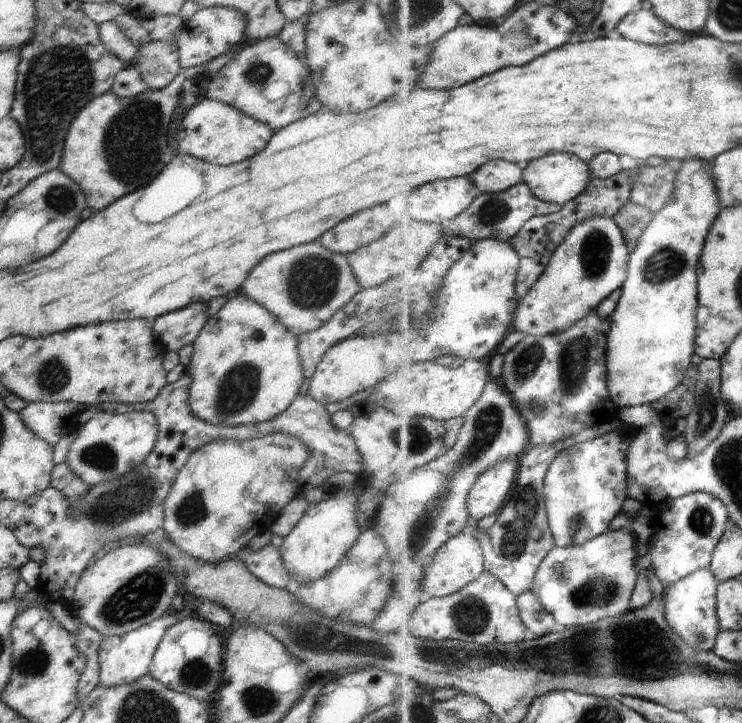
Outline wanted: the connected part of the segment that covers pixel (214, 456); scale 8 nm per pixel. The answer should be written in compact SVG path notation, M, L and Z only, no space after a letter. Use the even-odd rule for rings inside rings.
M266 434L253 440L221 439L206 444L189 456L173 481L170 494L164 500L163 529L177 547L202 562L220 562L247 549L250 540L268 531L278 518L278 512L300 494L298 476L310 452L302 440L290 434Z

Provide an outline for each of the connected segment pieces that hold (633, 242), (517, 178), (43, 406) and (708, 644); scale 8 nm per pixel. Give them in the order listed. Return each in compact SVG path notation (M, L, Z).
M631 201L616 217L615 220L625 233L629 252L633 254L638 248L642 234L657 218L657 214L650 208L635 204Z
M492 160L470 178L482 193L502 193L524 182L524 177L524 165L508 160Z
M41 401L28 403L19 414L26 428L30 428L36 436L52 444L58 444L58 438L71 434L79 427L79 416L82 406L63 402L42 403Z
M702 569L674 584L668 592L668 620L674 630L694 648L702 652L714 651L718 637L724 630L718 612L720 582L710 569Z

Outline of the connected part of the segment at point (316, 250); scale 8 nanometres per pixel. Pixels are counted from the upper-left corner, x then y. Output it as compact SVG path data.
M318 240L266 256L241 287L243 295L264 306L297 336L326 324L334 312L346 306L360 290L346 255L330 252Z

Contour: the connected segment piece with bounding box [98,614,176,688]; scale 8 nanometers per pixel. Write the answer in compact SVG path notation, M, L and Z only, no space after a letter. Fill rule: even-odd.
M164 614L158 620L150 622L137 630L132 630L122 636L103 637L98 648L98 662L100 666L100 682L99 686L120 686L120 684L128 684L134 682L142 676L149 674L150 667L153 662L153 656L158 648L158 644L162 641L166 630L174 625L176 618L172 618Z

